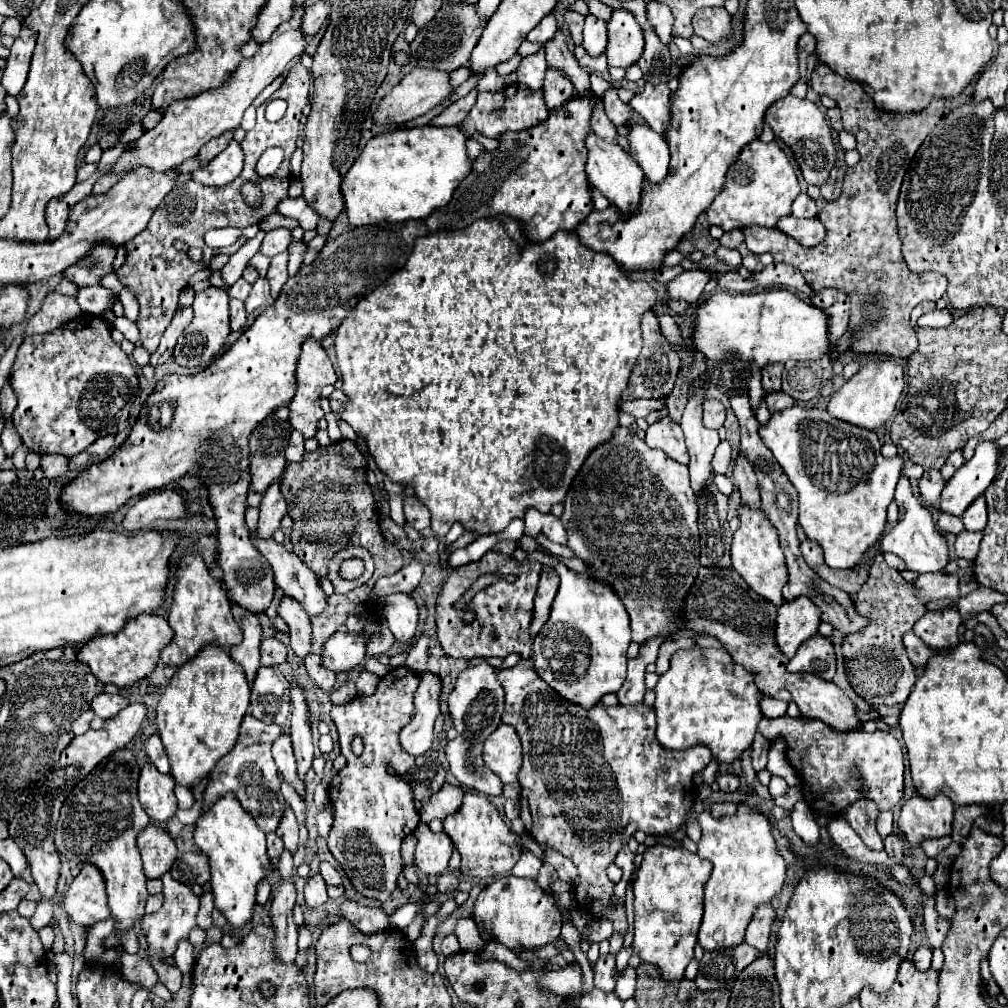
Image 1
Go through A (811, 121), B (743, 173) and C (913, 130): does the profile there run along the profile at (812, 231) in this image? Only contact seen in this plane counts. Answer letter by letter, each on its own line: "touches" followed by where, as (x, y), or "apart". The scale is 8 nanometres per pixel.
A: apart
B: touches (781, 218)
C: touches (799, 242)

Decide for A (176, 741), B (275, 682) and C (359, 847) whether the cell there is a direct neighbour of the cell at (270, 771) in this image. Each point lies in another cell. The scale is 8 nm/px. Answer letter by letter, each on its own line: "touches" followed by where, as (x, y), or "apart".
A: touches (231, 748)
B: touches (262, 720)
C: apart

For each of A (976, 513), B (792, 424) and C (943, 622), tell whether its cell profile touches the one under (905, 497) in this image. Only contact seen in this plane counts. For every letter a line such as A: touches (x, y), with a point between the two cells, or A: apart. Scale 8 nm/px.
A: apart
B: touches (896, 487)
C: apart

